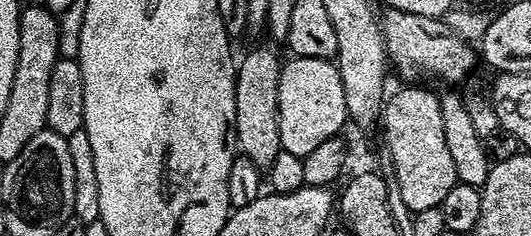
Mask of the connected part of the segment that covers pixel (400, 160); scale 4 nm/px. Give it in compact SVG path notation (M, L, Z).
M401 89L386 100L383 110L385 143L394 161L400 194L412 214L436 209L447 199L447 191L458 184L455 162L447 152L441 98L429 89Z

